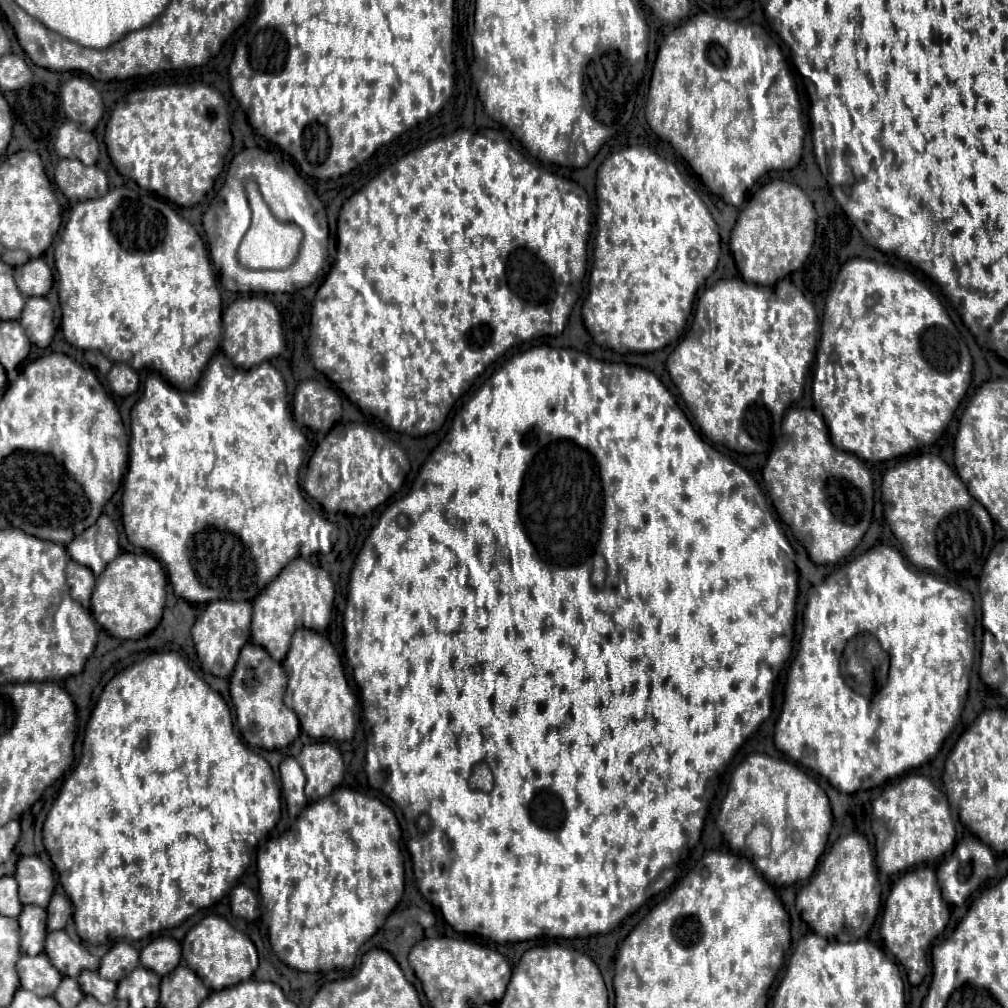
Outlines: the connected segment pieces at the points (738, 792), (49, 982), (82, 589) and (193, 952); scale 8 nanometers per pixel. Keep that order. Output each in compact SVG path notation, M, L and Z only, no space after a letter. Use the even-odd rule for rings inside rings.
M754 753L734 771L716 825L724 833L732 851L742 855L746 851L744 839L756 823L762 823L770 829L772 851L766 857L754 857L755 868L772 885L792 885L808 879L814 873L828 841L832 811L824 789L806 771L790 761ZM790 829L800 831L800 843L790 839Z
M40 953L36 957L22 955L16 969L20 975L22 987L36 993L38 997L54 995L60 985L60 979L62 979L62 975L48 961L46 953Z
M70 561L66 567L66 581L72 599L78 601L84 609L90 609L90 595L96 583L94 573L90 569L84 569L84 565L76 565L76 561Z
M208 915L192 927L181 941L181 950L182 963L194 969L204 985L214 991L250 979L259 965L257 950L250 938L218 915Z

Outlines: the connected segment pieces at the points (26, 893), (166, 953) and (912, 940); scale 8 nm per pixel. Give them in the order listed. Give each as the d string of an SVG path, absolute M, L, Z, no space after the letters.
M36 855L22 857L16 869L16 881L20 887L20 901L24 905L48 907L48 901L54 891L54 873L52 869Z
M156 937L140 953L140 965L158 973L168 975L180 963L180 943L172 937Z
M918 867L906 871L892 887L882 917L883 943L888 951L904 965L910 985L918 985L929 970L928 951L936 935L946 927L950 918L950 907L944 903L941 890L936 885L936 873L930 867Z

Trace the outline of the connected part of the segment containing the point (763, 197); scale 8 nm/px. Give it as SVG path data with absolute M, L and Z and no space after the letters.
M774 181L754 193L740 211L730 235L730 249L746 281L772 287L778 279L804 268L814 245L816 211L808 195L792 183Z

